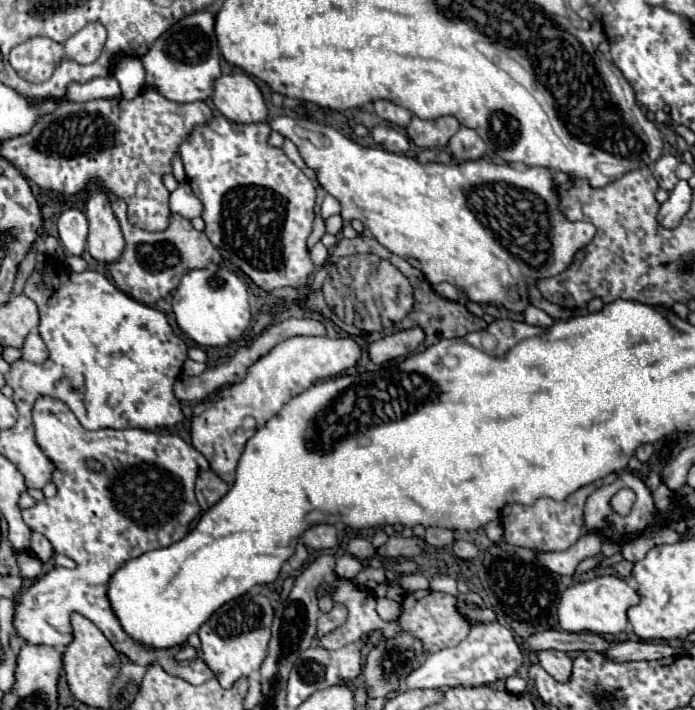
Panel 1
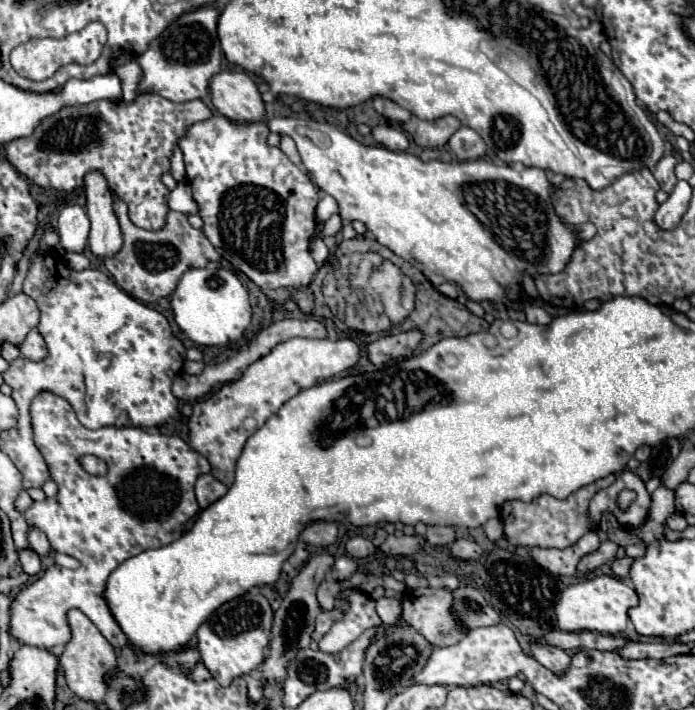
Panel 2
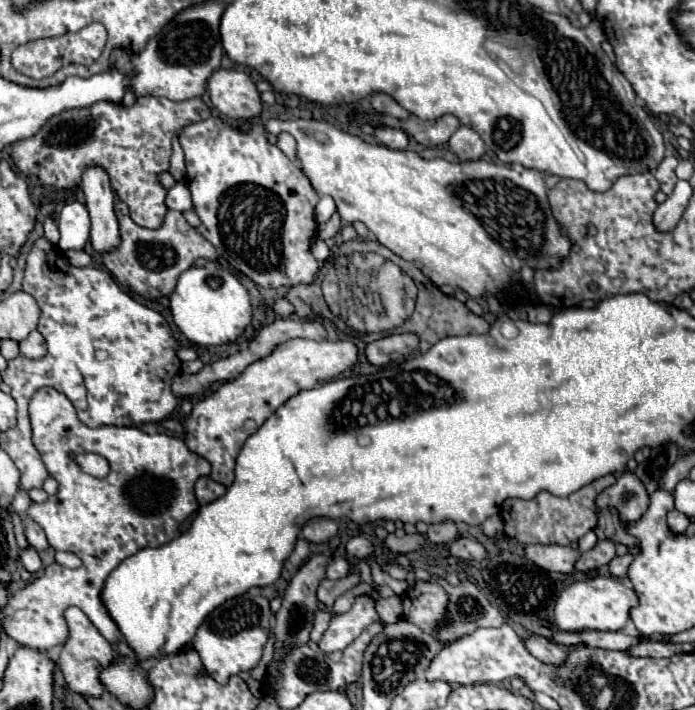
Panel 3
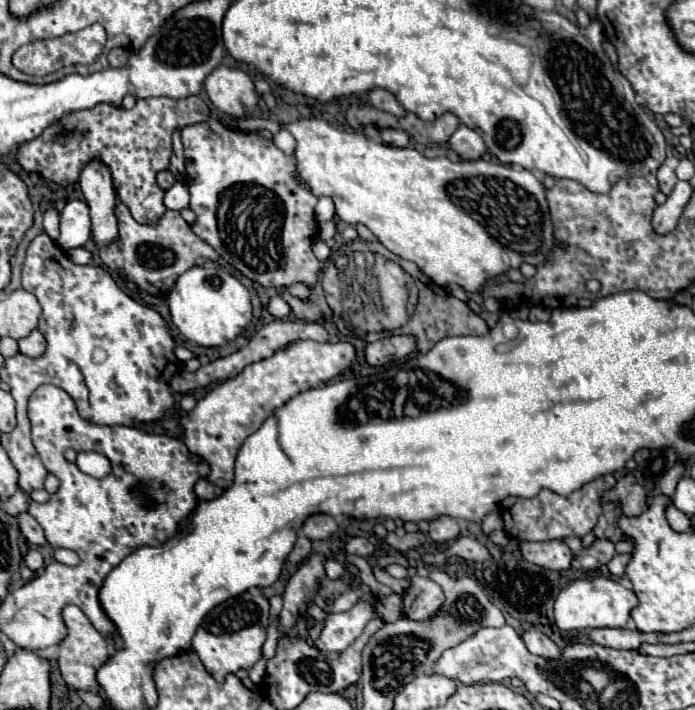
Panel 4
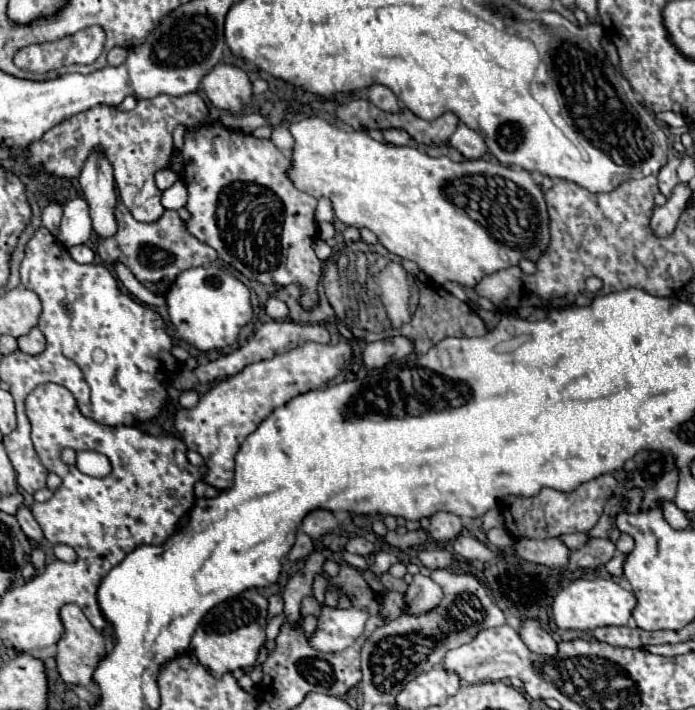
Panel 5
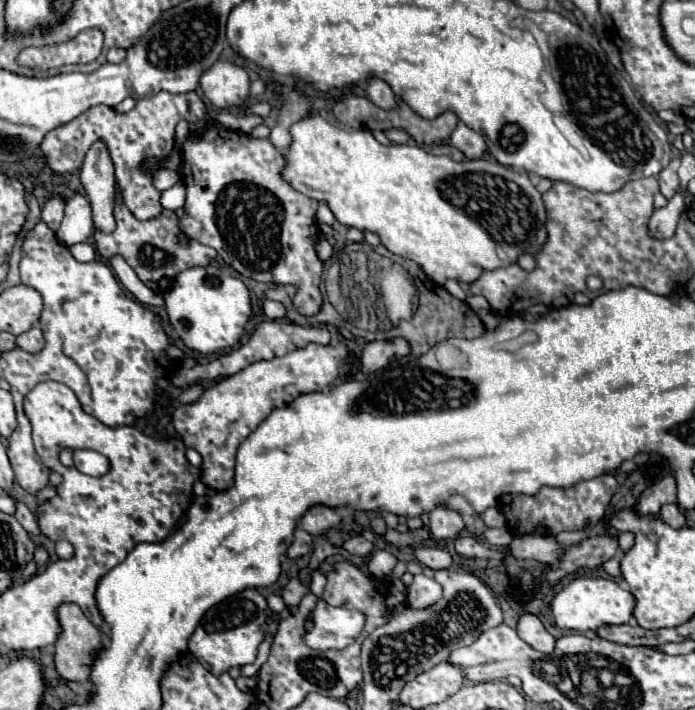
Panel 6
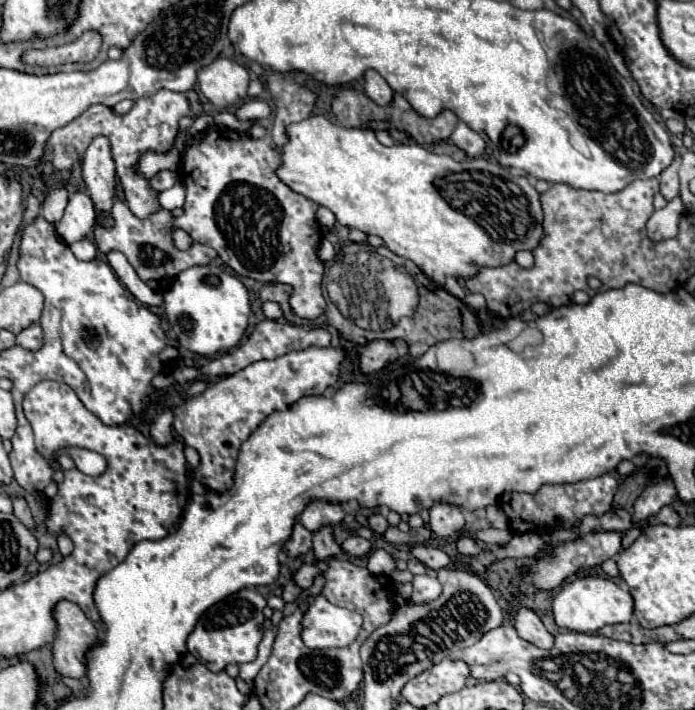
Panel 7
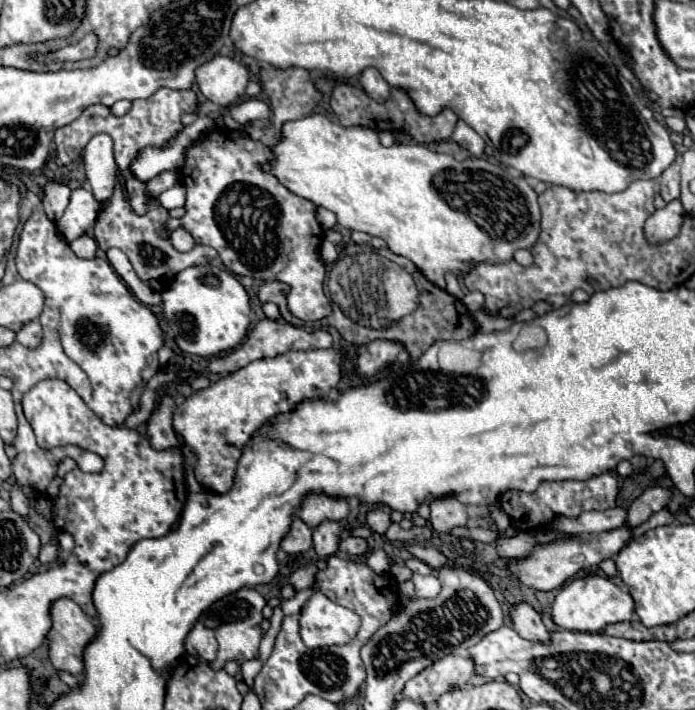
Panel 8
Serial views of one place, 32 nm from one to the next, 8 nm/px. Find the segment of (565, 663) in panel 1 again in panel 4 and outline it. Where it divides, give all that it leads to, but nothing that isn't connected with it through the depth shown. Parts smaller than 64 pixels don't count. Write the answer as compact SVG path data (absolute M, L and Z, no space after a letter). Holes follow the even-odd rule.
M532 626L526 628L522 640L524 640L526 648L532 654L536 654L536 656L540 656L544 660L560 660L560 648L546 634L538 632L536 628L532 628Z

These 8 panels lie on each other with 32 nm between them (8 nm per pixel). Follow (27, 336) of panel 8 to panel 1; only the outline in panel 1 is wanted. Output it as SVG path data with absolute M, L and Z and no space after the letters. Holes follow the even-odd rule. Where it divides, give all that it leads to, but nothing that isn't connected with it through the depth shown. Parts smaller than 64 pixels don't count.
M32 330L24 342L24 348L22 348L22 358L28 360L28 362L34 362L34 364L42 364L46 358L48 358L48 350L46 350L46 344L42 342L38 330Z

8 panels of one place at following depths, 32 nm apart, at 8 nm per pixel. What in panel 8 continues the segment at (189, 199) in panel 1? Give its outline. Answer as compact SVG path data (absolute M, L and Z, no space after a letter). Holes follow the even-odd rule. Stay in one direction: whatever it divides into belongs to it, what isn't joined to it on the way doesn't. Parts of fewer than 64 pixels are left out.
M176 184L176 186L168 188L166 192L162 192L162 194L158 196L158 202L160 202L166 210L184 206L184 200L186 200L186 192L184 192L184 186L182 186L182 184Z

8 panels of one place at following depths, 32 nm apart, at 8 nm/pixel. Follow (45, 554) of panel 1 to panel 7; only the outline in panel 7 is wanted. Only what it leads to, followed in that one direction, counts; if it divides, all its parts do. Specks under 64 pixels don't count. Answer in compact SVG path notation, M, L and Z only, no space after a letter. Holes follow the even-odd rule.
M14 498L14 516L16 516L28 530L34 530L34 528L36 528L34 518L32 518L32 514L30 514L30 510L28 510L26 500L22 500L22 498Z

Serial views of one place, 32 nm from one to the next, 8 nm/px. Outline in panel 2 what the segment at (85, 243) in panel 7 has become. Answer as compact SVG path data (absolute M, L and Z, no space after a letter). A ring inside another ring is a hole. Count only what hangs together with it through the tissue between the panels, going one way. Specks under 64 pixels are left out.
M68 252L64 256L64 260L68 262L70 268L76 268L76 270L84 270L84 268L90 266L90 262L88 262L88 258L84 254L72 254L72 252Z

